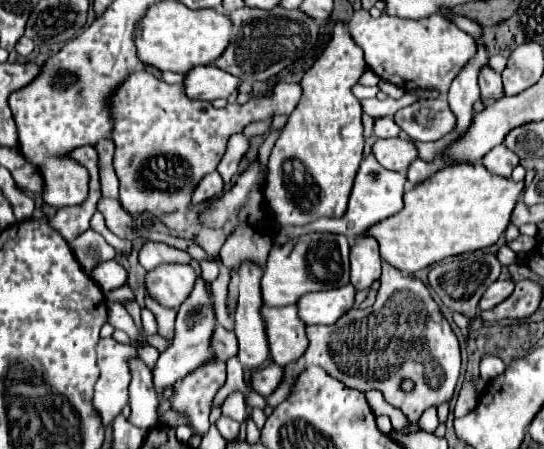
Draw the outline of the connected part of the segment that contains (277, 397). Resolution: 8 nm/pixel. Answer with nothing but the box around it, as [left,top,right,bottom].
[266,262,460,422]

